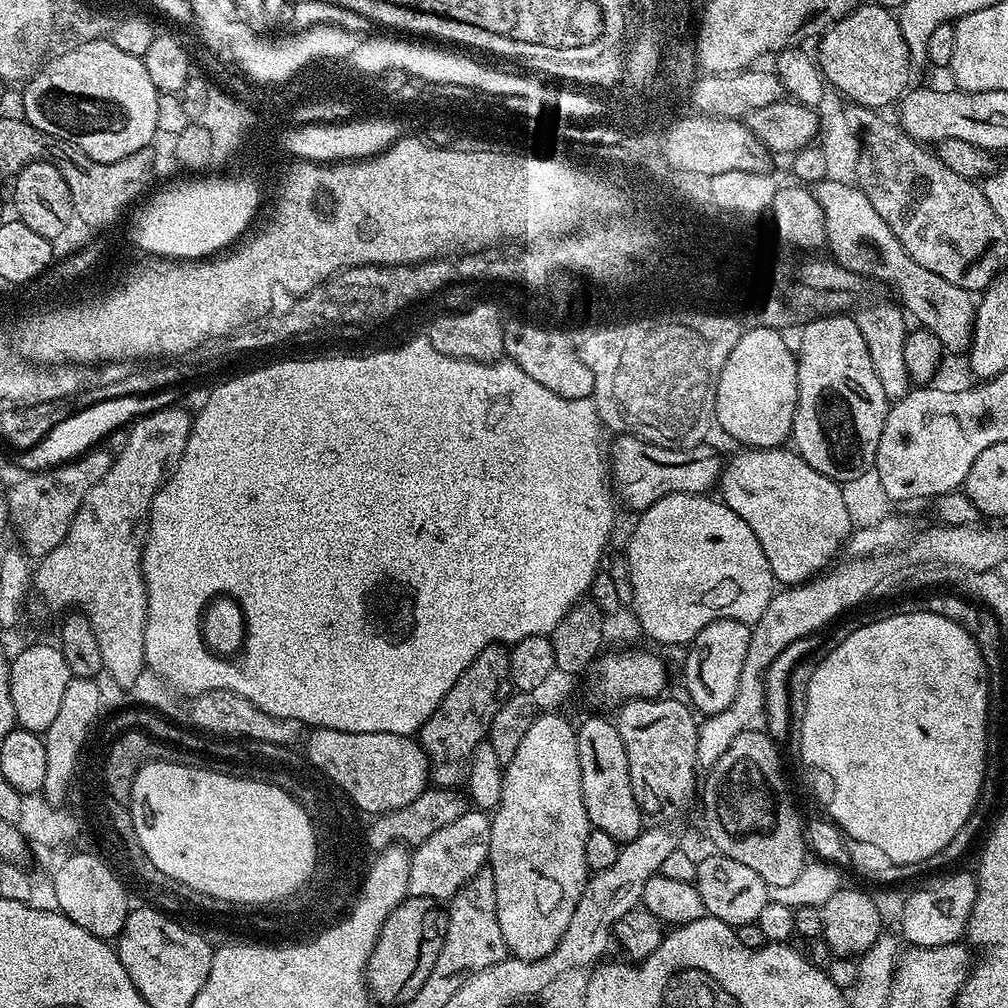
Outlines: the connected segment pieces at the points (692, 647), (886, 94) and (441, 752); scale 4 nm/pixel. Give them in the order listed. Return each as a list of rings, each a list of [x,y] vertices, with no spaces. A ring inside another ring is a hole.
[[[715,620],[687,645],[684,688],[688,691],[687,699],[691,707],[697,713],[704,712],[705,717],[719,716],[733,707],[739,678],[742,677],[742,666],[749,658],[751,634],[751,627],[737,620]]]
[[[875,2],[861,3],[847,16],[829,24],[819,39],[819,70],[823,79],[845,100],[852,100],[864,108],[881,110],[891,100],[892,103],[899,101],[909,87],[908,47],[902,38],[900,21],[889,9]]]
[[[503,643],[486,646],[486,650],[470,662],[434,714],[430,714],[428,721],[420,728],[418,739],[430,757],[430,776],[437,785],[459,785],[459,780],[461,783],[466,776],[464,763],[471,761],[476,747],[487,741],[494,714],[498,714],[500,705],[508,699],[512,688],[508,653],[509,649]]]

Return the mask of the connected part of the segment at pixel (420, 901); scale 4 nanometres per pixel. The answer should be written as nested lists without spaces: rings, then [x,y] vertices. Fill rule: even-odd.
[[[409,895],[386,918],[374,950],[364,967],[364,978],[368,982],[368,995],[380,1004],[407,1005],[408,1001],[422,990],[422,982],[430,978],[434,962],[444,945],[446,912],[437,901],[425,896]]]

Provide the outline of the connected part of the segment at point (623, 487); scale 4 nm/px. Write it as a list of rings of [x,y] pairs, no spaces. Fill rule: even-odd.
[[[620,434],[613,440],[616,441],[612,448],[610,444],[610,480],[619,503],[633,508],[633,513],[639,514],[654,502],[675,492],[704,494],[717,487],[722,456],[720,460],[711,443],[695,444],[692,448],[663,448],[636,436]]]

